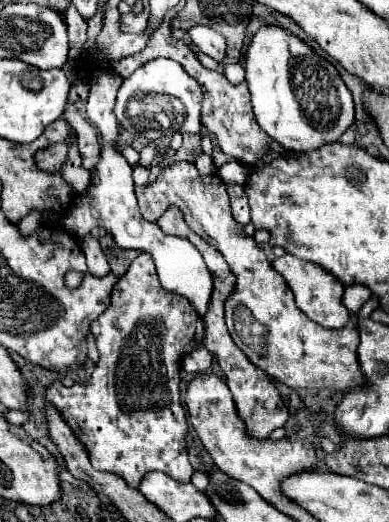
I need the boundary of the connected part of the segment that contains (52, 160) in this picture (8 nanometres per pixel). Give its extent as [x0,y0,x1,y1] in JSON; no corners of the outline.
[37,144,67,172]

